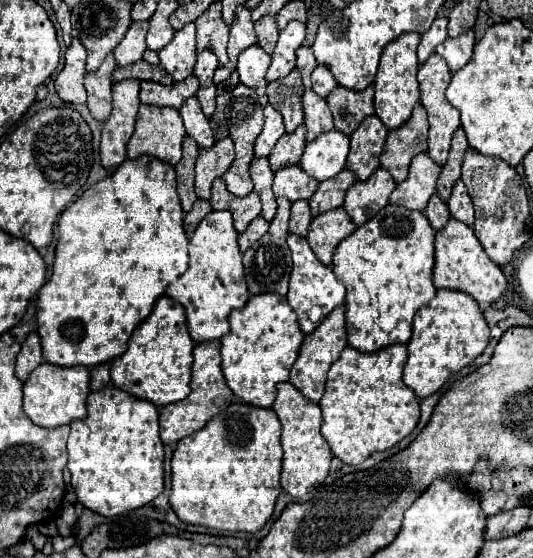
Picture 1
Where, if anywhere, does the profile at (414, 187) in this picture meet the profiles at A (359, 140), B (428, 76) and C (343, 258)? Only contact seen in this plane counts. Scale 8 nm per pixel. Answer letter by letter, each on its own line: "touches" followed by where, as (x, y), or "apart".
A: apart
B: touches (433, 159)
C: touches (405, 207)

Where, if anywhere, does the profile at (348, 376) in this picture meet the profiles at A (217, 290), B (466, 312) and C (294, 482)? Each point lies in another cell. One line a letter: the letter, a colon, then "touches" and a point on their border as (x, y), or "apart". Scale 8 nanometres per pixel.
A: apart
B: touches (405, 384)
C: touches (320, 431)

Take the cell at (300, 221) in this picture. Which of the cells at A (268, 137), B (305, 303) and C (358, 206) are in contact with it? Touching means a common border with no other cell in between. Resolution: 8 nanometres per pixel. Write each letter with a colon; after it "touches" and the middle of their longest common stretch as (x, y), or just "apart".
A: apart
B: touches (297, 234)
C: apart

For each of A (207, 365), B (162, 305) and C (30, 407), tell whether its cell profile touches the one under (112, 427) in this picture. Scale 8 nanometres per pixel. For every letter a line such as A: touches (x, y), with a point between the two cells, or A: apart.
A: touches (158, 427)
B: touches (134, 396)
C: touches (86, 410)

